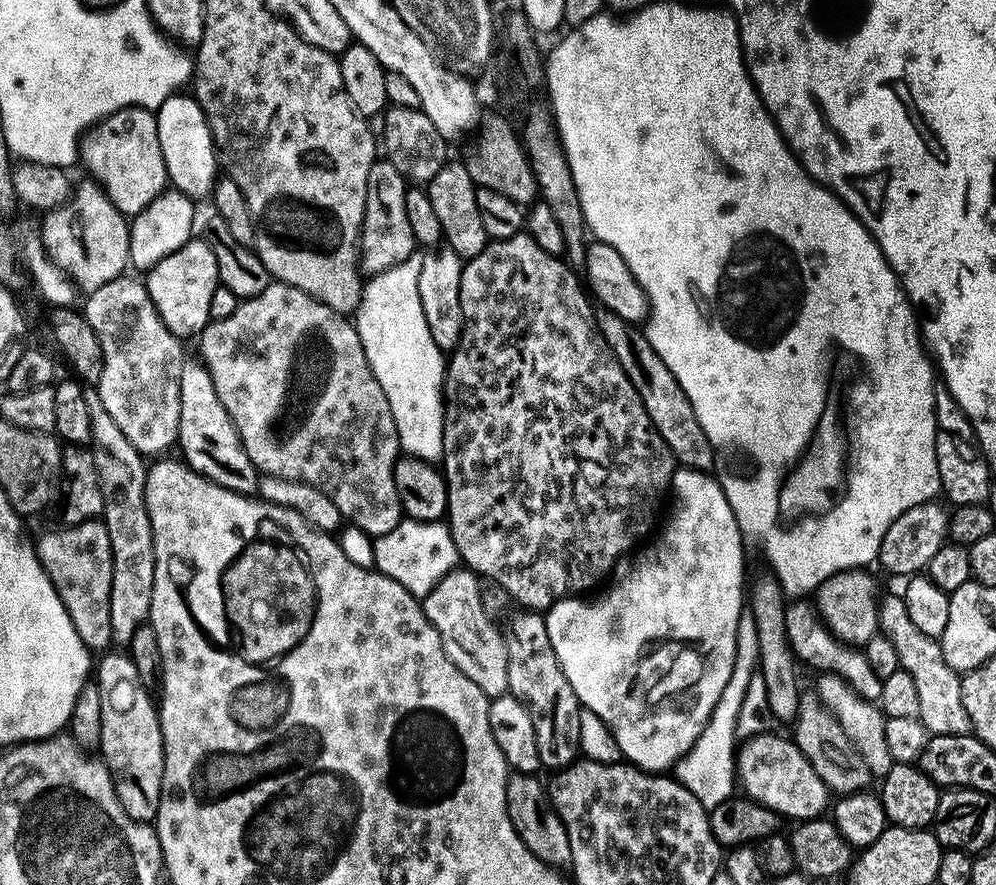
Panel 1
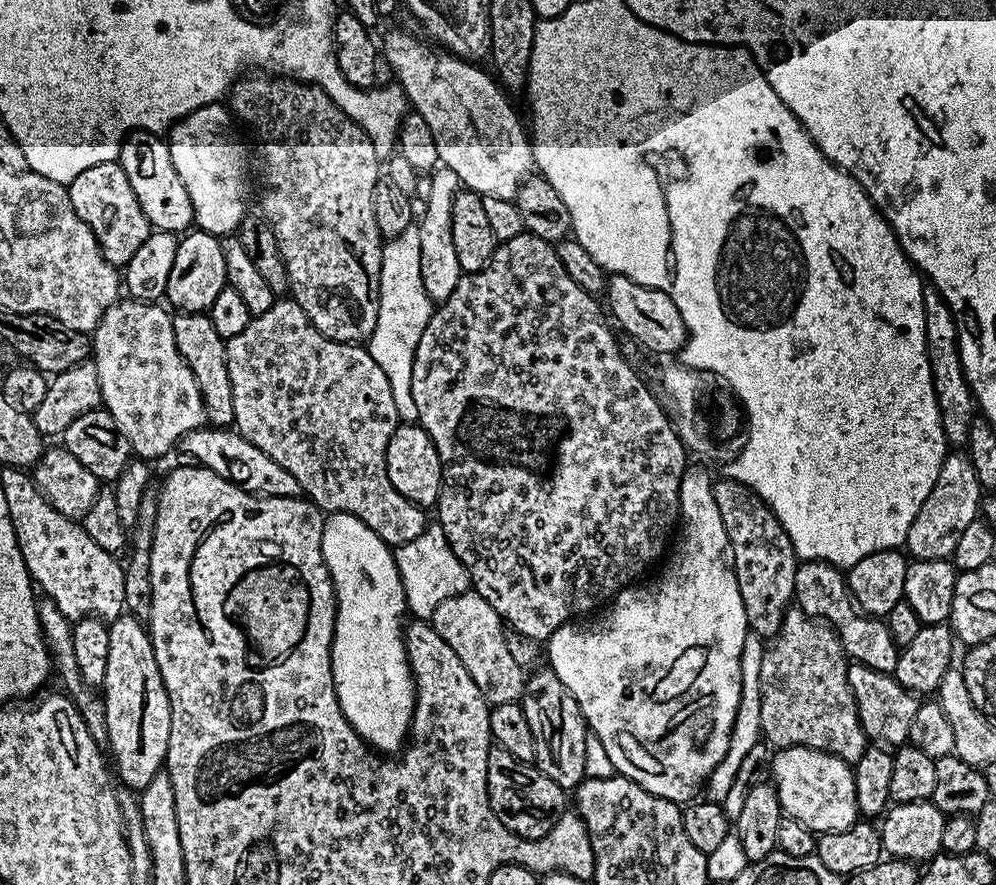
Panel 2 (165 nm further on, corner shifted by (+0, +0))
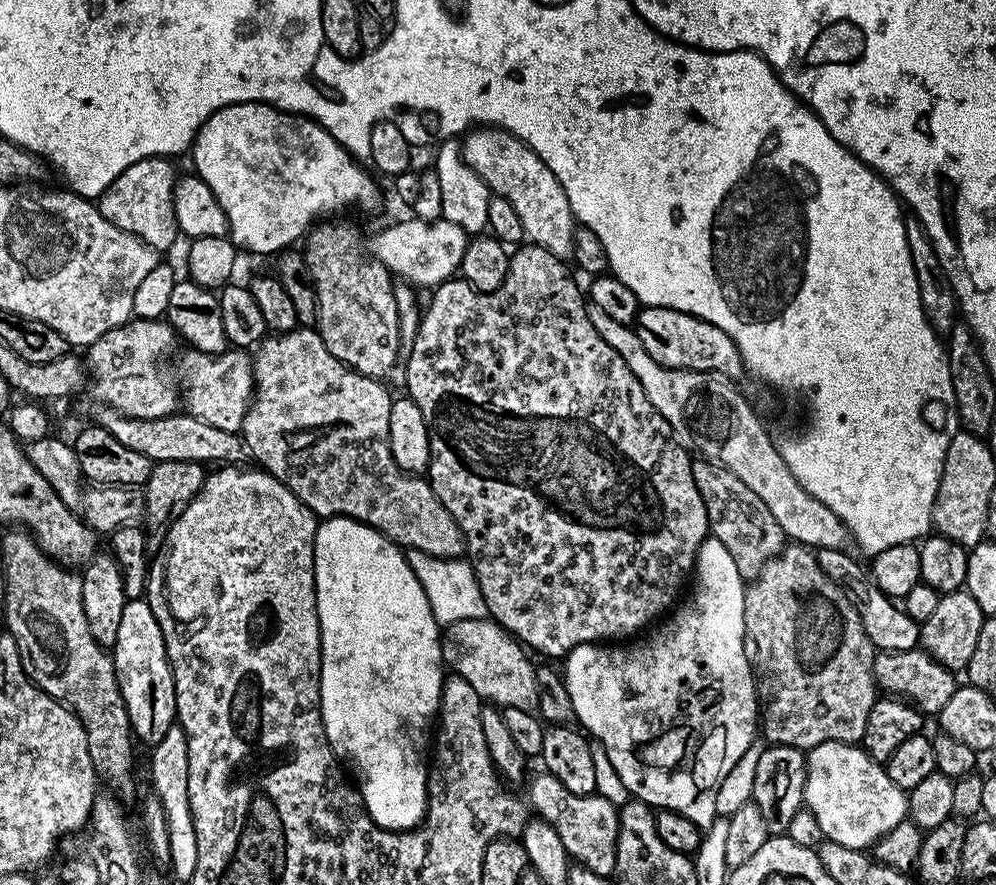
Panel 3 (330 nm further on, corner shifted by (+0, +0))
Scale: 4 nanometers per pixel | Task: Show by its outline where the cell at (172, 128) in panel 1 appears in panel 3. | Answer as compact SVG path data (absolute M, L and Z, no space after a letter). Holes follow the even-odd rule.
M259 100L231 104L210 114L192 141L191 156L196 167L193 168L195 175L200 176L210 190L214 190L218 206L226 210L228 236L232 243L237 249L249 248L260 256L271 257L291 249L295 240L303 241L307 237L317 221L335 217L332 215L343 208L356 207L372 212L380 204L377 177L367 167L364 169L356 161L357 157L347 152L321 124L309 120L307 116L281 112Z

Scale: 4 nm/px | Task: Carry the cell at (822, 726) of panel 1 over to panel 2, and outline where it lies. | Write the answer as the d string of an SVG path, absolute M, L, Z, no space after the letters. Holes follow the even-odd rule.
M792 606L784 613L784 621L778 635L771 637L762 658L762 678L760 679L760 697L762 698L762 722L760 730L765 741L773 744L773 749L813 748L819 752L828 752L855 766L862 758L870 741L864 735L854 694L848 681L849 659L845 656L836 632L823 620L808 616L799 608Z

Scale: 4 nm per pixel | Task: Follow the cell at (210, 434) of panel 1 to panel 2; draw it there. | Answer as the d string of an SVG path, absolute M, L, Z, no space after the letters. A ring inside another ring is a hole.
M180 312L173 315L172 322L178 353L186 366L190 366L200 387L207 423L218 428L228 428L234 421L234 390L230 386L225 340L218 334L218 330L214 330L214 322L205 313Z

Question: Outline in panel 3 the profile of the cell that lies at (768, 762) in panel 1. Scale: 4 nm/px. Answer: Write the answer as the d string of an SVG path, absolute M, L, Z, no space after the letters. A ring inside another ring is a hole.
M822 742L807 749L804 802L822 825L825 841L847 848L871 849L908 816L908 792L890 782L885 765L864 753L863 747Z

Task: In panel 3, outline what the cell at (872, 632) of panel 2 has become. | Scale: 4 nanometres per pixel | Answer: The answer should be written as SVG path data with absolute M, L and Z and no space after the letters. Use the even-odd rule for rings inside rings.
M822 548L816 552L818 566L827 576L835 578L842 585L850 602L858 610L858 618L862 618L862 630L866 630L866 638L877 652L905 652L917 647L920 643L920 624L904 612L903 607L893 597L886 595L871 578L871 575L860 573L860 564L848 557L844 550Z

